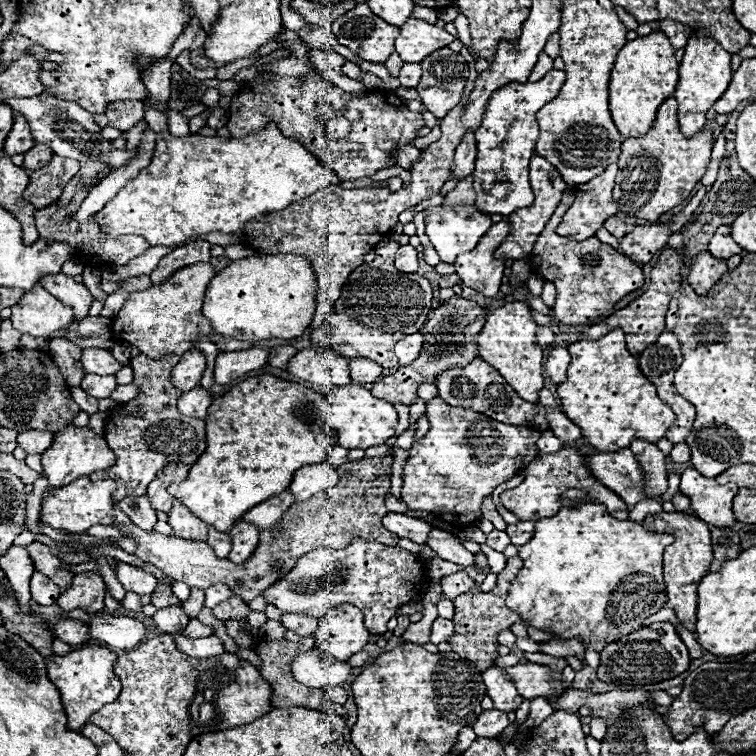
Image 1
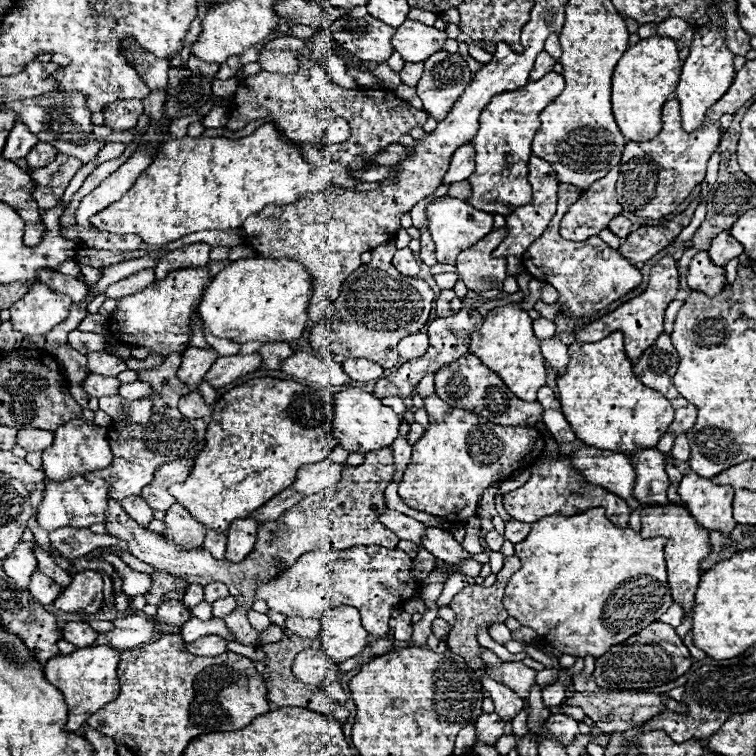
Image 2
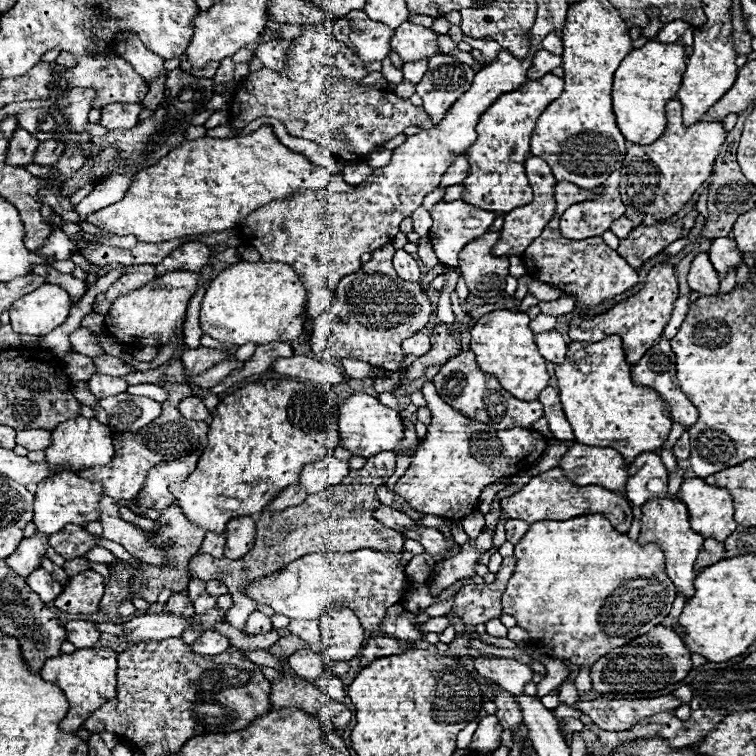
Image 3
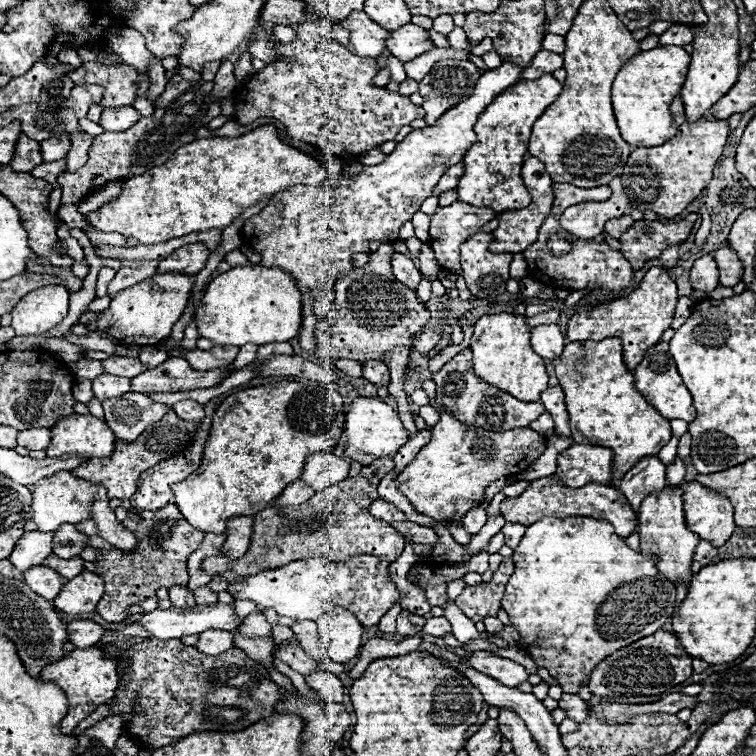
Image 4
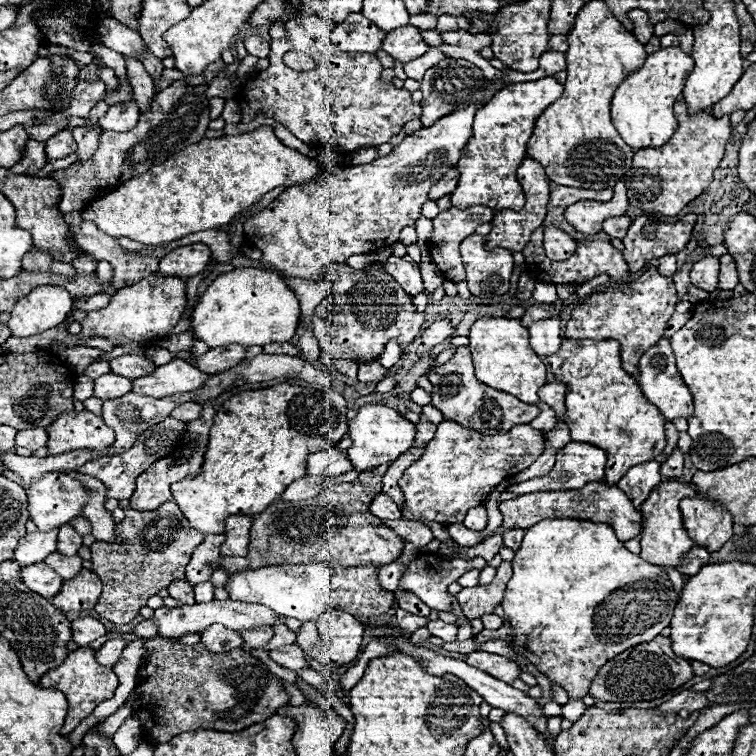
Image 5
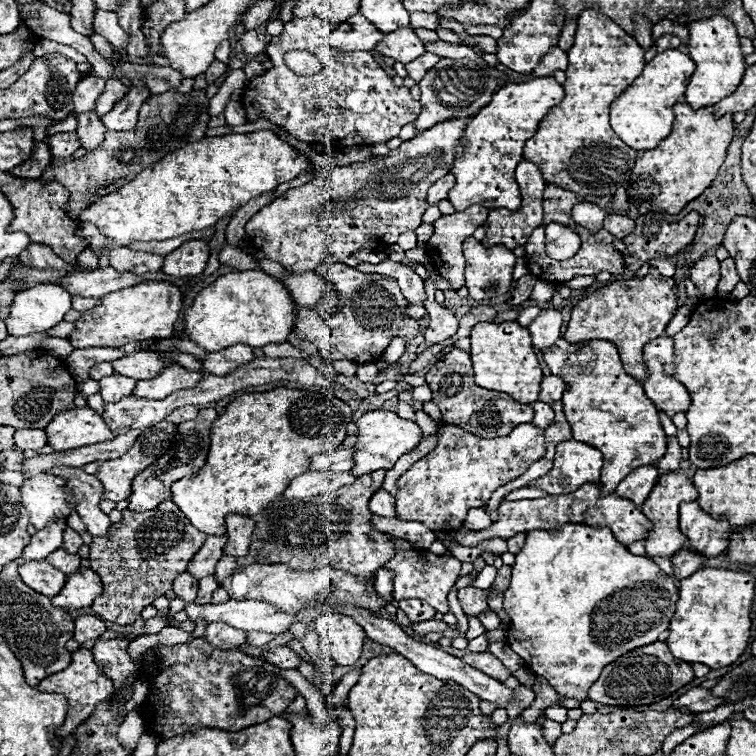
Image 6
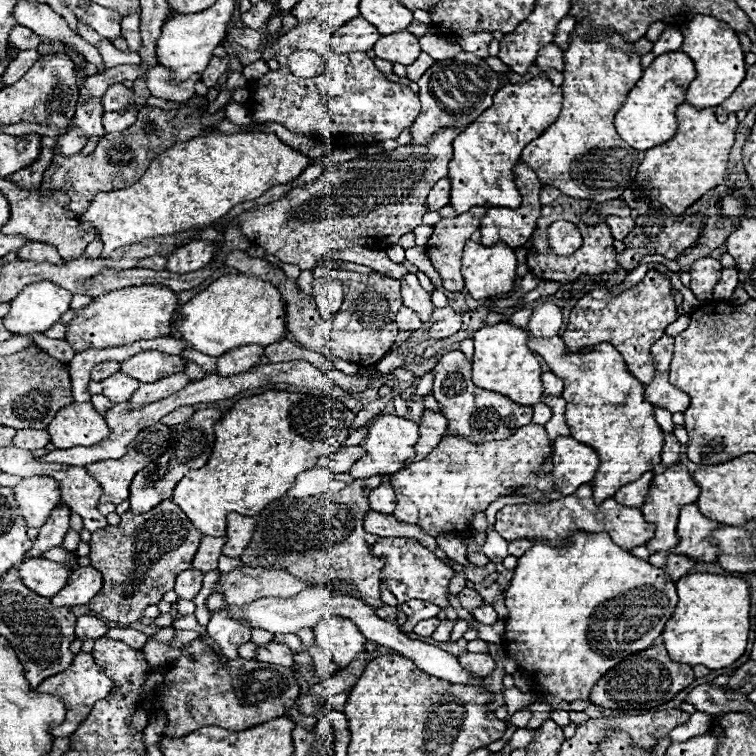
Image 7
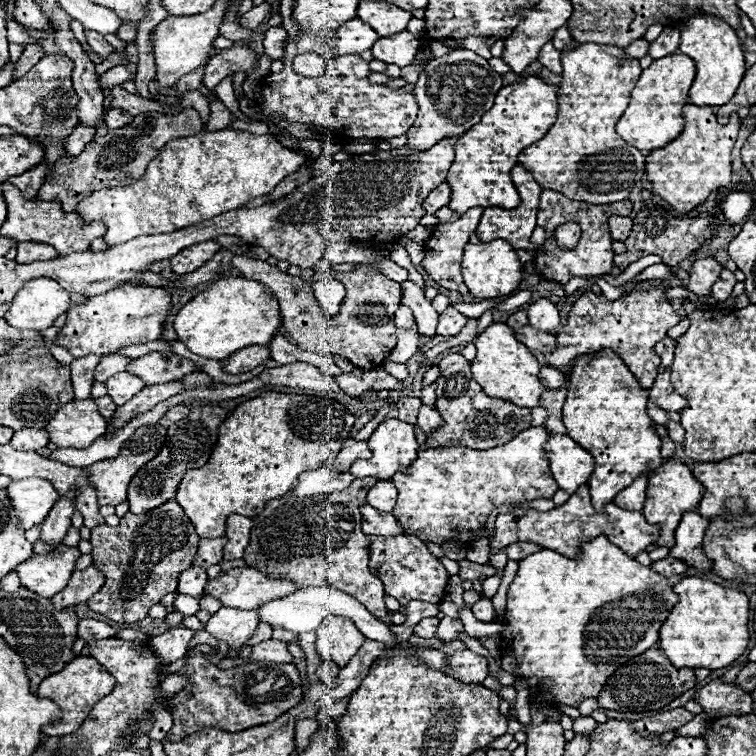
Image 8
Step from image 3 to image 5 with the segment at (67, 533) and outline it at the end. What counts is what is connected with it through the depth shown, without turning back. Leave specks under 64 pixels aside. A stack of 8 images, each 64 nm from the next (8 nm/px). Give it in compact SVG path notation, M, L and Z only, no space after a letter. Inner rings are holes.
M62 524L58 528L58 552L64 556L74 556L80 548L82 548L82 536L70 526L70 524Z

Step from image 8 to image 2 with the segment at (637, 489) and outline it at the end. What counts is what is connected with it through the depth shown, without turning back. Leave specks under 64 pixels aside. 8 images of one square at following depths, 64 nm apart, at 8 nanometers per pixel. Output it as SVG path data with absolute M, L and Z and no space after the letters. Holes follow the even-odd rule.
M638 448L632 454L632 464L636 468L634 498L638 504L664 504L670 486L664 470L664 454L656 448Z

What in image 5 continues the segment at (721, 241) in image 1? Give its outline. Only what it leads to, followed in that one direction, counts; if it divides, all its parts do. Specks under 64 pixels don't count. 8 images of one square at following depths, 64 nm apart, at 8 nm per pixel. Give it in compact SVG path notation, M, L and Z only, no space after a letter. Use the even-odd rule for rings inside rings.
M722 254L720 256L720 282L718 288L720 290L732 290L738 284L738 270L736 270L736 262L732 258L732 254Z

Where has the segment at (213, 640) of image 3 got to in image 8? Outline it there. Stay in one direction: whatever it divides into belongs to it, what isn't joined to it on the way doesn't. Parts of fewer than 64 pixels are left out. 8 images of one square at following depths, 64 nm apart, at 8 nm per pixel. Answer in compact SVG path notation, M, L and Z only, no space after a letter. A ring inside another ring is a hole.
M220 608L206 622L206 632L216 636L228 648L244 646L258 626L256 610L230 610Z

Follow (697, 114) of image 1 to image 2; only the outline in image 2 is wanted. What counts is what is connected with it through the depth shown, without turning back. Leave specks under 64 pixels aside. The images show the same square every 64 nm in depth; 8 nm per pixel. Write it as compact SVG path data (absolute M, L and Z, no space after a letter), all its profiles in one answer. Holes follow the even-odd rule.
M710 8L710 24L696 28L692 44L690 44L690 54L682 64L682 74L680 74L680 82L676 88L676 96L680 102L680 115L682 128L686 132L692 132L696 128L702 126L706 110L718 100L722 98L722 94L726 94L726 90L732 84L732 78L736 74L732 60L734 54L724 46L722 40L722 16L718 14L718 10Z

